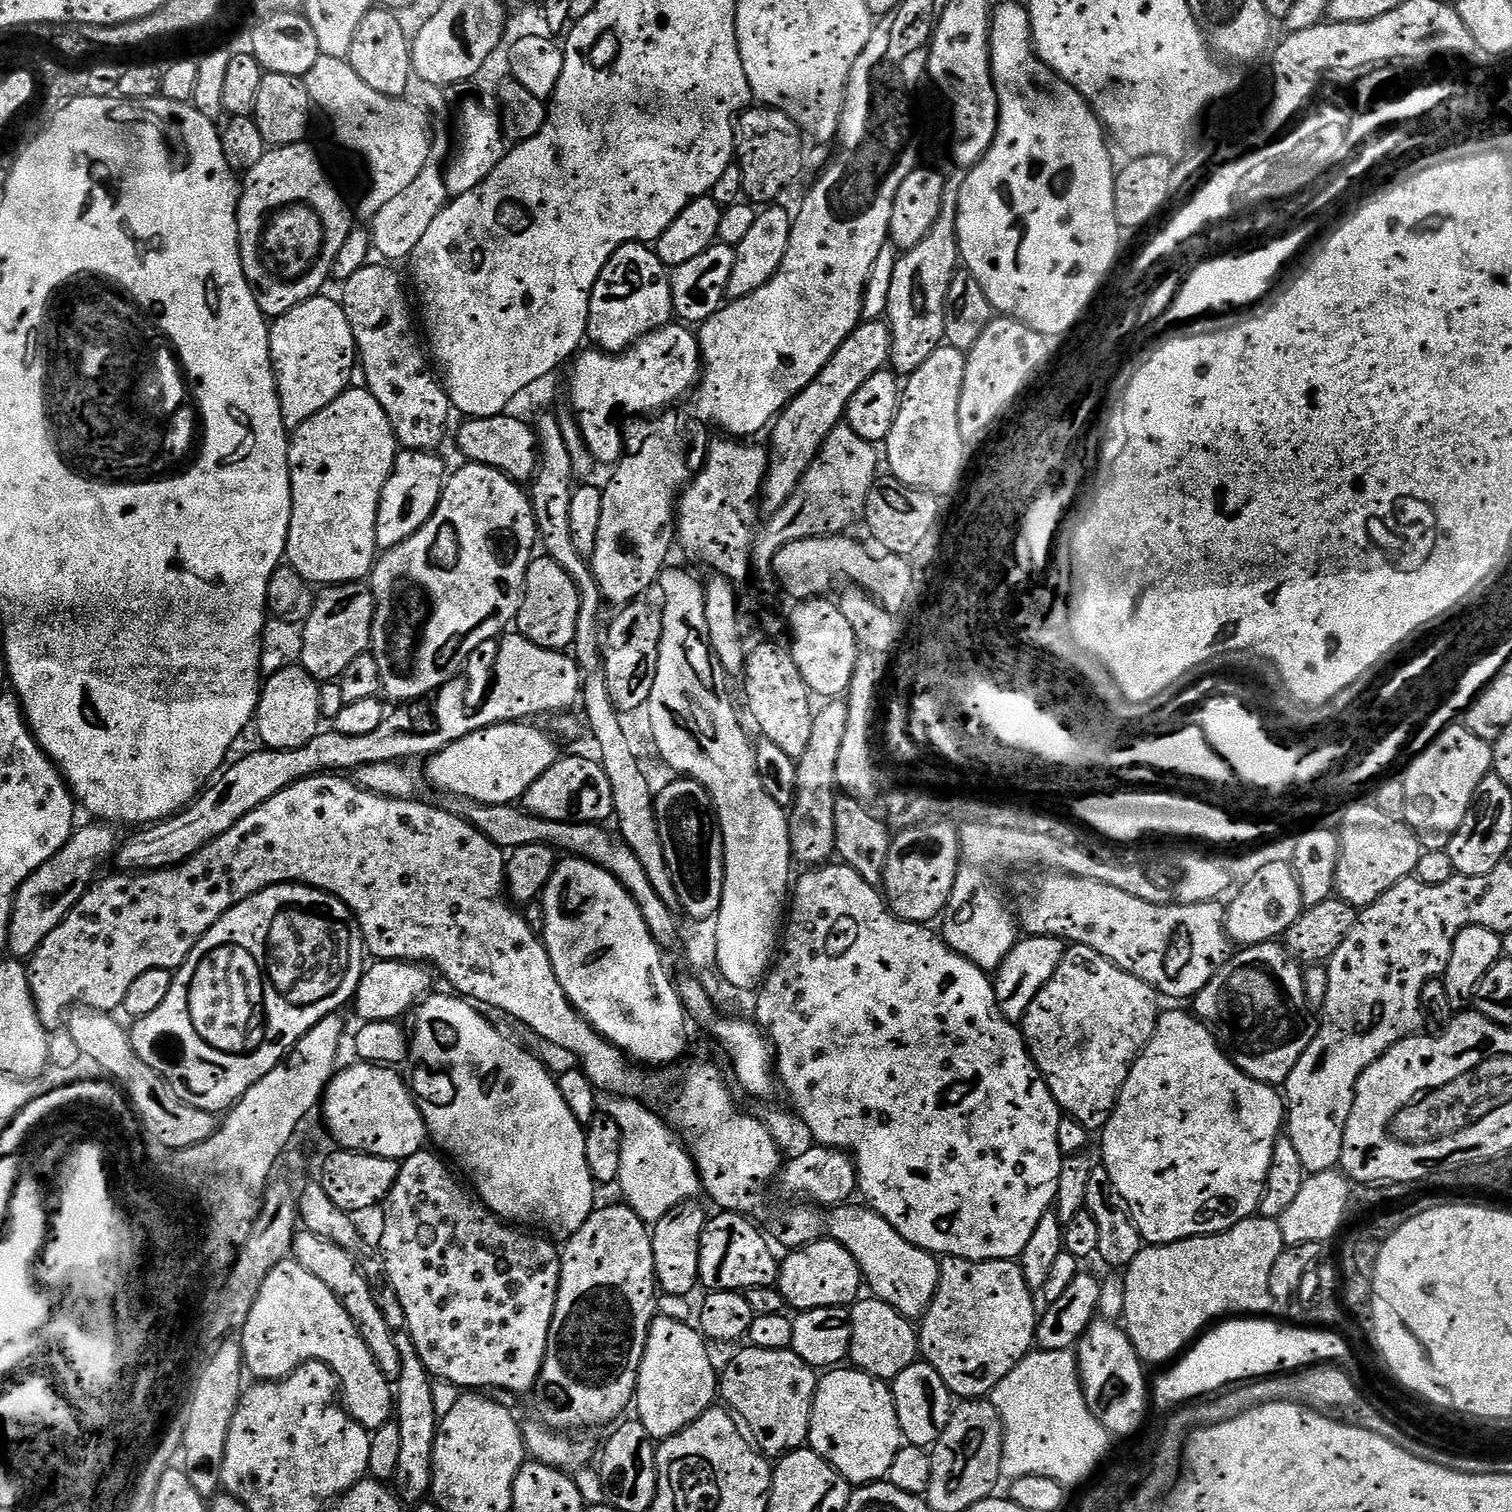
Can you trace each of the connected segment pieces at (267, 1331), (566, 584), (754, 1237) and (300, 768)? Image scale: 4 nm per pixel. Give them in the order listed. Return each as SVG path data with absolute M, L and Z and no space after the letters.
M287 1258L270 1270L239 1335L244 1367L256 1375L257 1381L284 1380L298 1366L317 1360L336 1375L343 1407L363 1428L375 1430L393 1419L393 1385L378 1370L378 1362L374 1362L370 1346L362 1342L358 1326L354 1326L330 1286L314 1278L297 1260Z
M535 557L524 580L524 601L516 619L517 631L543 649L565 651L577 633L580 610L580 595L570 576L553 559Z
M723 1210L715 1213L717 1216L707 1221L702 1230L702 1242L698 1254L698 1274L700 1284L708 1292L738 1292L745 1293L750 1288L771 1288L777 1283L780 1275L778 1256L772 1253L768 1240L751 1224L747 1215L738 1212L725 1212Z
M411 707L397 708L400 709L393 716L391 713L384 719L382 726L378 726L378 730L371 734L342 734L335 730L321 730L301 748L264 748L241 760L233 759L184 811L137 831L140 833L130 837L125 844L123 841L116 849L114 864L124 874L160 872L163 868L177 867L201 852L210 842L214 842L214 838L222 838L226 830L238 826L238 822L242 822L246 814L258 810L262 802L274 798L274 794L308 776L335 772L348 774L367 764L404 762L407 761L407 756L424 758L437 751L441 743L439 734L428 732L425 736L419 736L420 728L408 709Z

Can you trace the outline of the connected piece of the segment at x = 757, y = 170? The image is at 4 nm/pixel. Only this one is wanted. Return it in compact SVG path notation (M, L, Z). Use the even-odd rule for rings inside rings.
M757 105L745 109L738 120L737 157L743 170L745 197L756 206L768 206L777 200L802 174L804 170L803 132L784 111L768 105Z

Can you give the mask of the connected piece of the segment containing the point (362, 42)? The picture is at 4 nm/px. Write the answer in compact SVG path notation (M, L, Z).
M373 6L362 19L362 24L357 30L353 45L347 56L348 65L366 82L366 86L378 90L378 94L407 97L408 83L413 83L412 71L412 40L410 32L404 29L404 24L399 15L390 8Z

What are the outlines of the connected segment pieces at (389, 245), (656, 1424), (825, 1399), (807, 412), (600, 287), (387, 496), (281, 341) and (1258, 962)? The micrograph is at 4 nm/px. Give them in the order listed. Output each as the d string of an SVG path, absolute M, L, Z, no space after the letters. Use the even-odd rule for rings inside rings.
M434 158L428 160L426 166L422 168L422 173L410 182L410 186L402 190L393 201L382 206L382 210L371 220L373 249L376 254L382 255L379 257L390 262L402 258L409 259L422 242L422 237L426 235L431 223L448 203L450 195L448 196L448 188L442 176L442 168L437 162L438 160Z
M653 1316L634 1397L635 1415L640 1424L646 1426L653 1441L669 1440L717 1403L718 1368L712 1365L708 1347L709 1341L699 1327L692 1325L691 1328L686 1321L675 1320L672 1316Z
M837 1366L819 1377L807 1447L821 1456L849 1485L863 1486L883 1481L901 1446L898 1414L885 1381L851 1366Z
M865 319L838 346L836 353L826 362L826 366L816 375L814 382L806 386L784 407L771 425L772 444L768 457L768 475L762 489L762 508L765 513L777 512L794 494L802 482L806 470L816 460L820 447L826 438L841 427L848 411L848 404L854 398L858 386L866 378L885 371L892 358L892 329L887 319Z
M647 243L623 244L610 258L610 262L606 262L606 266L592 291L587 339L593 340L596 343L593 345L599 351L619 354L627 352L642 337L657 332L660 328L673 323L673 320L672 277L668 265L661 262L656 251Z
M401 451L396 457L392 476L382 490L376 527L376 547L387 550L406 542L434 514L444 492L444 464L432 452Z
M328 294L310 298L294 306L294 310L275 317L271 321L268 337L270 338L272 369L276 372L276 393L280 395L282 406L282 422L285 428L295 430L298 426L302 426L302 422L306 422L306 418L314 418L318 410L326 410L326 406L330 406L334 398L348 391L353 383L352 371L355 368L357 371L358 368L356 339L344 313L343 303L339 299L331 300Z
M1280 942L1244 946L1239 951L1194 997L1194 1015L1232 1036L1231 1058L1250 1078L1283 1086L1290 1070L1298 1066L1298 1058L1306 1054L1318 1027L1317 1017L1308 1007L1304 968Z

